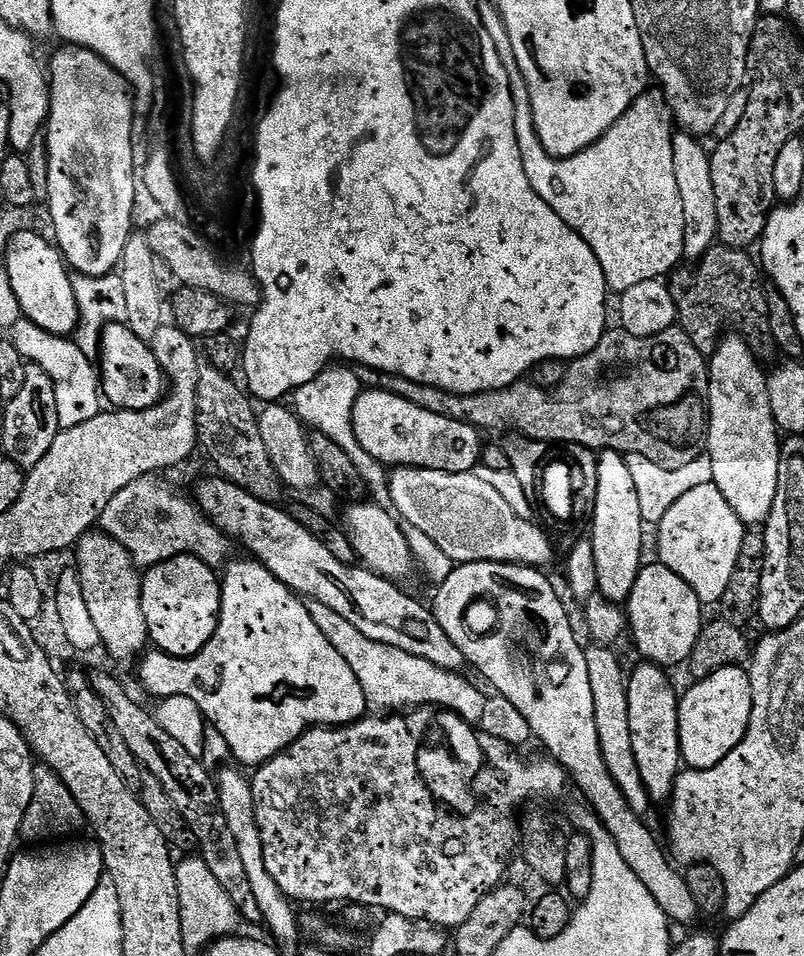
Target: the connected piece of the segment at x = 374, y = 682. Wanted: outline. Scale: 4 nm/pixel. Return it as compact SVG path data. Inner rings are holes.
M313 600L308 609L314 622L318 622L318 630L330 638L330 646L334 646L334 650L346 658L350 670L358 674L358 682L362 682L366 702L373 713L392 714L397 710L435 706L457 712L468 724L479 725L486 696L467 680L467 675L447 672L434 666L434 662L426 662L426 658L414 658L414 654L406 654L406 650L366 638L366 634L350 626L342 614L334 614L334 610L330 610L330 606L322 606L322 602Z

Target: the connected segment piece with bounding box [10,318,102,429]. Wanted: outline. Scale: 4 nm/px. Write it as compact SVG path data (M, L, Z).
M23 318L10 330L10 339L13 346L24 355L25 361L38 365L46 370L46 374L50 374L50 382L54 382L54 394L58 398L61 429L82 426L82 422L90 422L90 418L101 412L102 389L97 365L82 354L75 339L50 334Z

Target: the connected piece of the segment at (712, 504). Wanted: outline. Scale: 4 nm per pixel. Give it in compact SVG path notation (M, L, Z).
M706 484L689 490L664 514L656 526L659 563L673 570L689 583L702 604L718 604L730 584L742 550L746 525L738 518L716 484Z

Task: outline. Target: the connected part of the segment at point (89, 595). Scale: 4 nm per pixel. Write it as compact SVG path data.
M102 530L87 532L77 544L75 571L80 573L82 582L82 594L86 597L86 606L98 629L103 651L108 651L116 660L135 661L149 647L148 627L146 626L146 614L142 614L142 572L138 565L132 561L132 556L122 545L113 538L107 536Z

